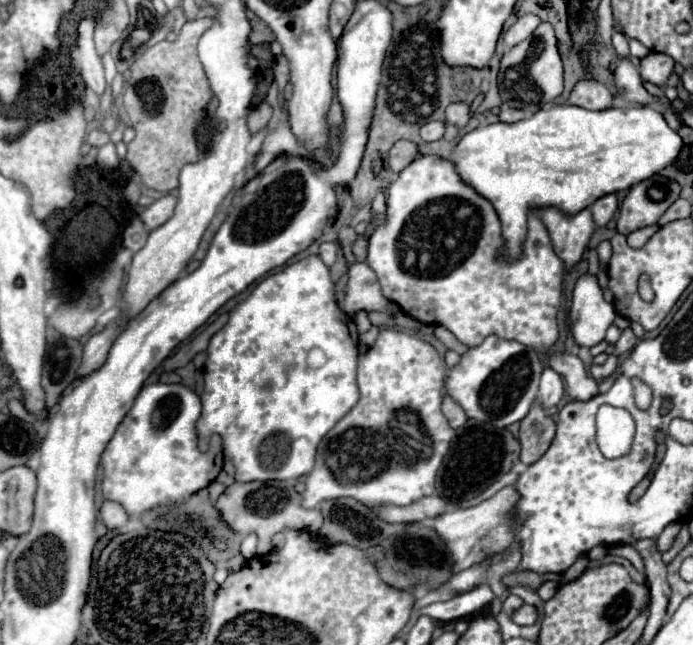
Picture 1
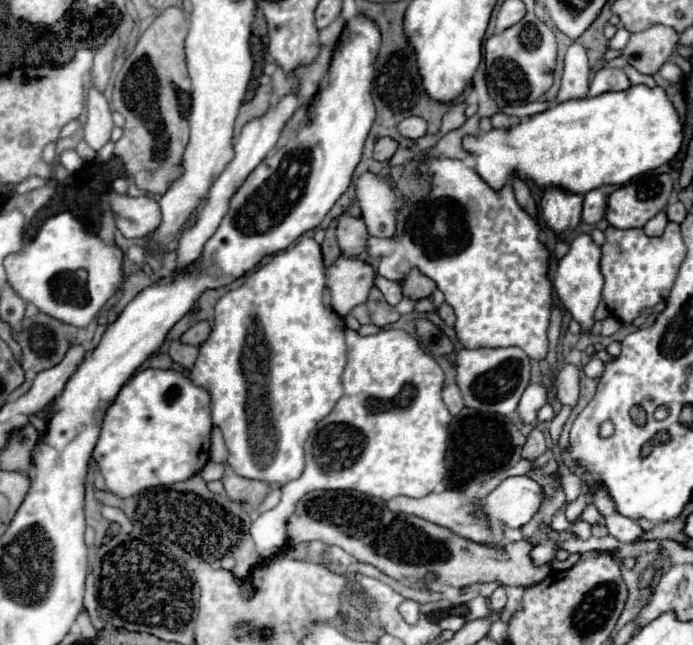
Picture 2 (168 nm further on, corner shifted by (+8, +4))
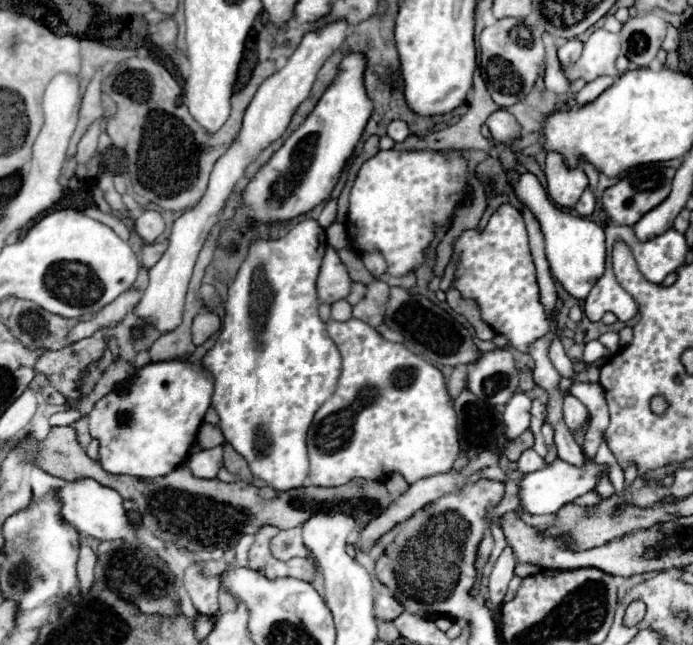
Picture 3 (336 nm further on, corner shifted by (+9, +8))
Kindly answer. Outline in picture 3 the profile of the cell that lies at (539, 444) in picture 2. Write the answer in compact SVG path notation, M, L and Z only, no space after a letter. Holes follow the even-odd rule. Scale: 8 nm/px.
M528 448L528 450L522 452L522 456L518 460L518 470L528 474L528 472L534 472L534 470L540 470L544 464L546 464L544 458L540 458L534 448Z

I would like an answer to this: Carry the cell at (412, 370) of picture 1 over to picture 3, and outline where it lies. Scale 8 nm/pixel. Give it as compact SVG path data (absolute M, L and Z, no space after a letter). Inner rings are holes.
M328 320L328 334L342 354L342 374L336 392L316 412L308 432L308 482L314 486L342 486L354 478L380 482L392 474L400 474L408 484L414 484L422 478L450 472L460 446L454 402L448 398L442 372L404 344L384 340L362 320Z

